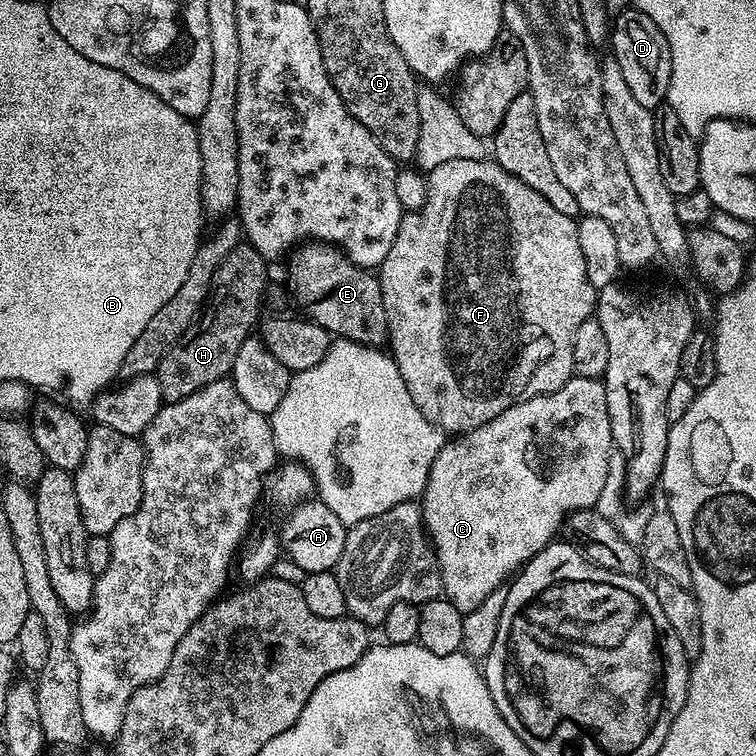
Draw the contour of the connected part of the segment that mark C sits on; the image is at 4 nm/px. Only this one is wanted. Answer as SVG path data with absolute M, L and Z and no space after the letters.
M575 374L558 390L518 402L510 406L510 410L502 410L498 418L469 432L459 433L455 438L444 443L438 458L434 458L434 466L430 466L430 478L426 482L422 497L422 511L426 535L432 547L435 548L436 557L440 562L440 577L444 583L443 595L452 601L457 610L466 613L482 606L482 602L486 602L486 594L492 594L494 590L500 588L509 577L519 572L529 560L536 557L547 544L557 539L567 516L583 508L596 507L598 494L602 494L602 485L606 483L606 466L610 462L610 454L613 450L614 441L610 430L610 414L606 406L603 379L595 380Z

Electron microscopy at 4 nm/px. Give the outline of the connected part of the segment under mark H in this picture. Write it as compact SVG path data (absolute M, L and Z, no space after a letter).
M247 242L236 244L234 250L222 258L222 266L218 266L212 279L214 291L210 303L200 313L199 320L186 329L156 367L155 375L160 378L162 394L167 403L178 402L210 386L210 382L225 379L231 373L234 358L238 358L238 350L242 350L242 342L250 339L256 319L257 324L261 319L260 303L268 288L268 268L269 261Z

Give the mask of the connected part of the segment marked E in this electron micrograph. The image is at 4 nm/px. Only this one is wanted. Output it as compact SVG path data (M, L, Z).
M310 240L292 249L287 257L288 288L307 319L341 340L380 348L388 343L388 315L380 277L358 266L344 249L324 240Z

